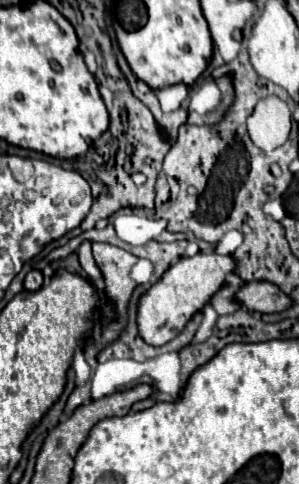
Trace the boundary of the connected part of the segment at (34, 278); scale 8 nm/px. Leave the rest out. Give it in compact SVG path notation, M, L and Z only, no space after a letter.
M30 270L30 272L26 274L26 278L24 278L24 290L36 292L36 290L40 290L40 288L42 288L42 272Z

